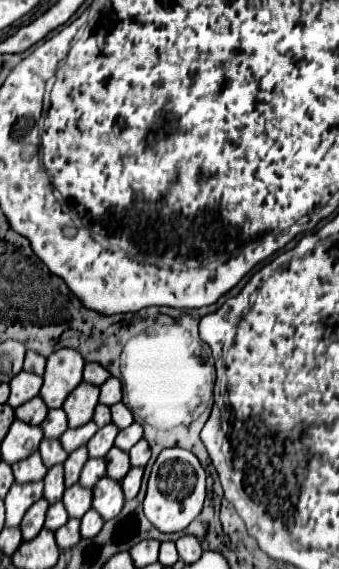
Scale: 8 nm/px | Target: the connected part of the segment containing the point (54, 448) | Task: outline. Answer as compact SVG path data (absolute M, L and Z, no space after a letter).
M42 439L40 443L40 455L42 455L42 461L46 467L52 467L52 465L58 465L58 463L64 463L66 461L66 453L60 445L58 439Z

